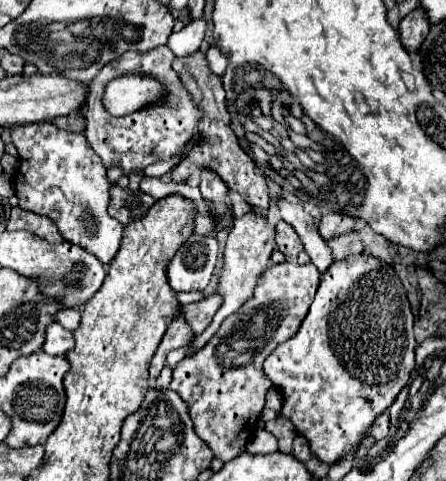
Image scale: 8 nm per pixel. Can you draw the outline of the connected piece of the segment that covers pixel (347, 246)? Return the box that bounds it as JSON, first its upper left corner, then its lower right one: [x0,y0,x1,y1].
[328,231,364,261]

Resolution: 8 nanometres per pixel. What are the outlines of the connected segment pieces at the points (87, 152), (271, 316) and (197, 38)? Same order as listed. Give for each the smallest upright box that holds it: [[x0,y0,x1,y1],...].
[[12,123,122,265],[170,261,320,463],[168,19,206,57]]

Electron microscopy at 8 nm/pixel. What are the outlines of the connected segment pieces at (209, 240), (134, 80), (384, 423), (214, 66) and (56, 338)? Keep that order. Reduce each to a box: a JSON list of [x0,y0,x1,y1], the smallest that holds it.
[[168,235,216,291],[104,75,162,117],[370,413,390,439],[206,47,226,75],[42,323,74,355]]

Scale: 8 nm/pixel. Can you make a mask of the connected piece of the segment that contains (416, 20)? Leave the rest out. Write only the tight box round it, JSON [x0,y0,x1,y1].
[398,9,430,53]

